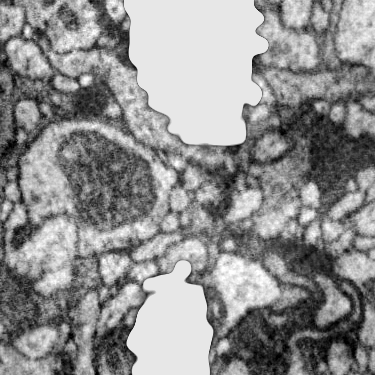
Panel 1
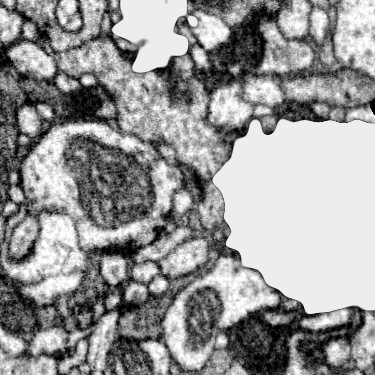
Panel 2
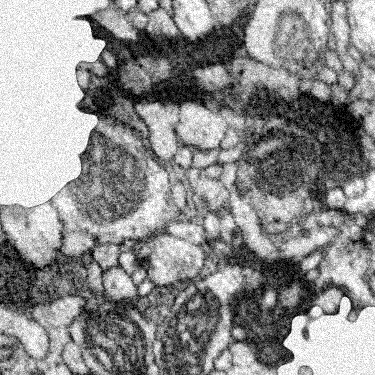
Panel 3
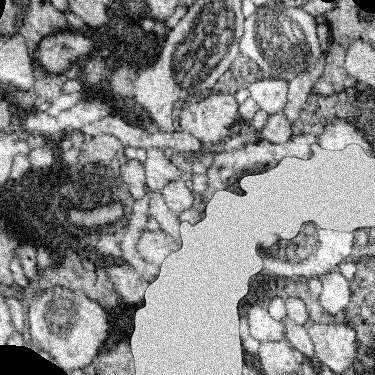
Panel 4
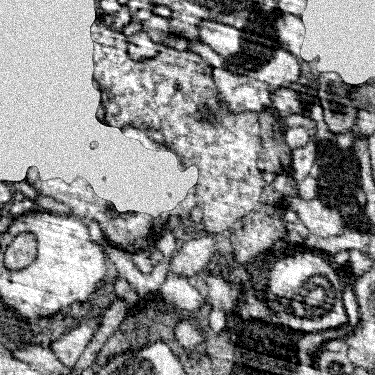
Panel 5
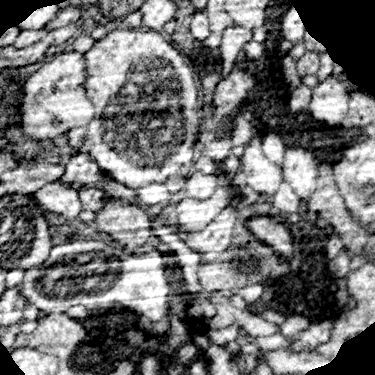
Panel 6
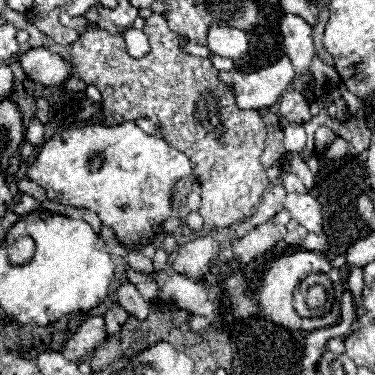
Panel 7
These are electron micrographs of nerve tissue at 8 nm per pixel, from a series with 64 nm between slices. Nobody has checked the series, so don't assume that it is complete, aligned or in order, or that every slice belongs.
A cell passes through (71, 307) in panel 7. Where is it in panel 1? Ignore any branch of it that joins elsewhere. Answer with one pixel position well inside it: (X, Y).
(44, 257)

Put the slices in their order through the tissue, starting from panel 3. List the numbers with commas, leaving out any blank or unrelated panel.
3, 4, 6, 1, 2, 5, 7

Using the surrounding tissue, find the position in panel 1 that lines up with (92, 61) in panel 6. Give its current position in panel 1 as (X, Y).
(29, 191)

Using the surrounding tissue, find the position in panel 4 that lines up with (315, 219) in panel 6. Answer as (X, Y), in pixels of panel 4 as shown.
(76, 257)

